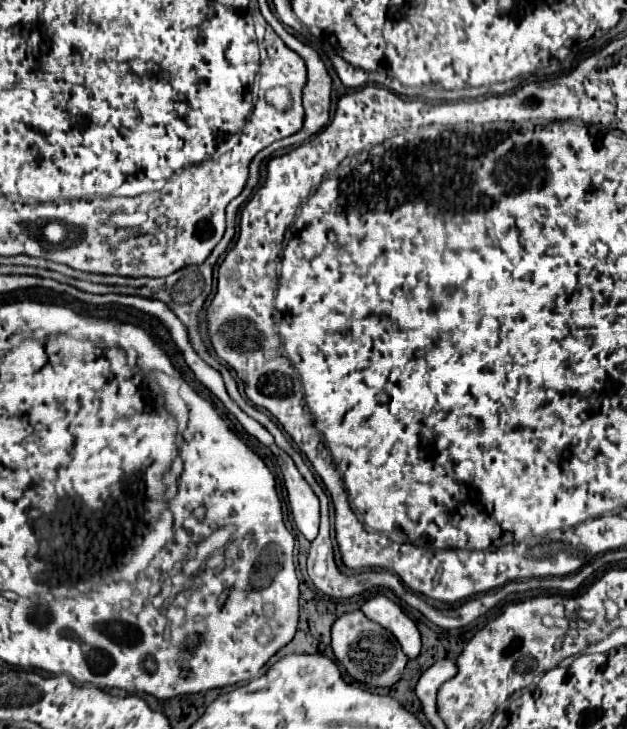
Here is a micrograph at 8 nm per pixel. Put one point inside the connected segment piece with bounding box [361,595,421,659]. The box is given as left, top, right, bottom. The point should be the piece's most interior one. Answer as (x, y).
(379, 608)

